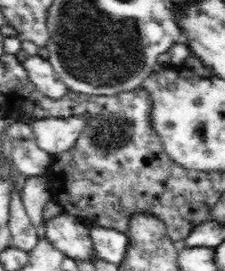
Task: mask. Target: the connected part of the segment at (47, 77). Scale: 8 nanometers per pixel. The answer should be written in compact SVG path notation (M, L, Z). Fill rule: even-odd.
M28 55L21 64L27 70L27 75L36 88L47 97L61 99L65 93L70 92L63 81L59 80L58 74L49 60L43 59L39 55Z

